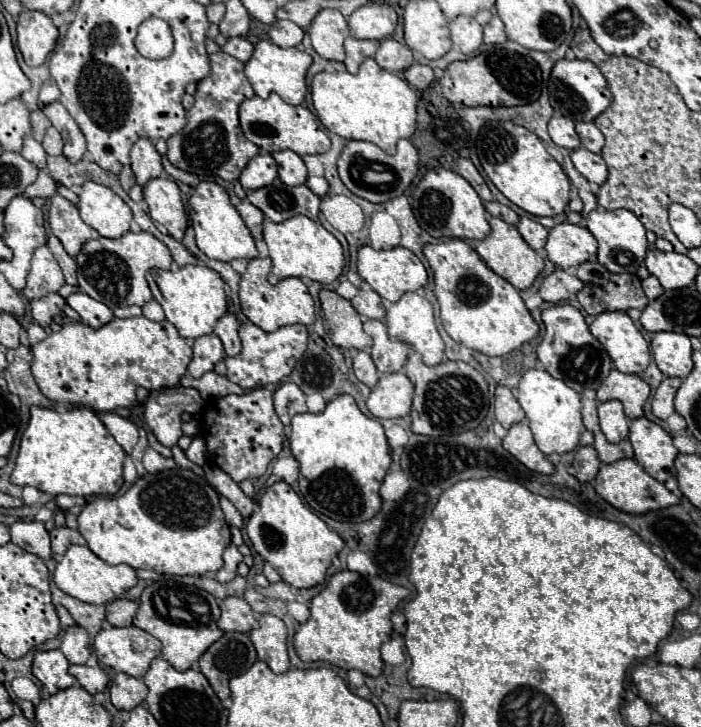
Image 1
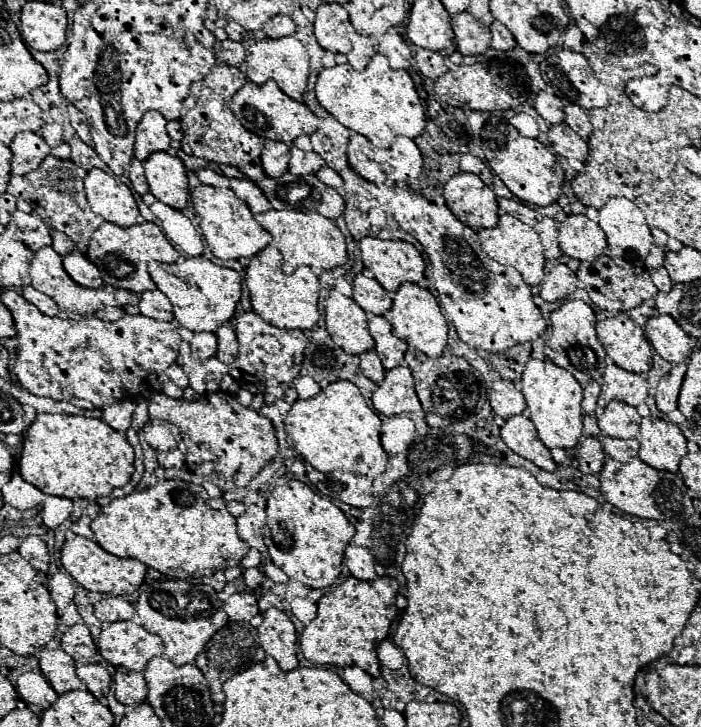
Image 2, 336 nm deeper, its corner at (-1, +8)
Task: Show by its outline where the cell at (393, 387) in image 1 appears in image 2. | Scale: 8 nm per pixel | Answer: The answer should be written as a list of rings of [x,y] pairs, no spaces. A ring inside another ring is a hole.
[[[399,363],[397,367],[385,371],[383,383],[377,385],[371,401],[375,411],[381,415],[397,415],[421,409],[409,367],[405,363]]]

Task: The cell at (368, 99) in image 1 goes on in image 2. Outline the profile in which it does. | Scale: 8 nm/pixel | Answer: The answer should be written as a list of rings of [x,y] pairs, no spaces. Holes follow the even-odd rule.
[[[375,53],[361,71],[353,69],[349,63],[321,69],[315,83],[315,97],[341,125],[365,135],[379,149],[391,147],[397,135],[415,139],[427,125],[413,78],[406,70],[389,67],[389,61],[381,53]]]

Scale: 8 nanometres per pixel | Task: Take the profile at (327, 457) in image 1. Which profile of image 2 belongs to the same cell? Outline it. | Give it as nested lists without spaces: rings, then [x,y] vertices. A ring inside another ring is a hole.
[[[339,379],[323,387],[317,397],[297,399],[285,419],[287,442],[305,461],[311,485],[323,495],[335,497],[351,507],[369,507],[373,503],[373,482],[387,465],[379,429],[379,415],[367,407],[355,383]]]

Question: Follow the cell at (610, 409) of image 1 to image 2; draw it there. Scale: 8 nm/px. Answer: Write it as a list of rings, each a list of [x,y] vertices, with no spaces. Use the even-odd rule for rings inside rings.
[[[611,401],[605,409],[599,413],[599,427],[601,433],[607,437],[635,437],[639,433],[641,417],[637,415],[635,407],[623,403],[623,401]]]

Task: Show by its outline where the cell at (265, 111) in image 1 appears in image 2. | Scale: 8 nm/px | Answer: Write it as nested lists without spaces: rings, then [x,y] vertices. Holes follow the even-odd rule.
[[[247,81],[243,85],[241,91],[235,93],[233,101],[231,101],[231,109],[235,113],[235,117],[239,119],[239,123],[243,127],[247,127],[247,131],[265,137],[265,139],[273,139],[273,141],[285,141],[285,143],[293,143],[299,135],[311,135],[315,131],[315,127],[319,127],[319,119],[317,115],[301,101],[291,99],[289,95],[285,95],[275,81],[267,81],[263,85],[255,85],[251,81]]]

